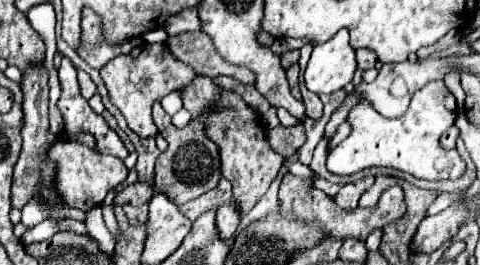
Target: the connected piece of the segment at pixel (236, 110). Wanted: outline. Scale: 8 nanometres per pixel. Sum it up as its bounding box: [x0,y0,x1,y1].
[203,91,283,217]

